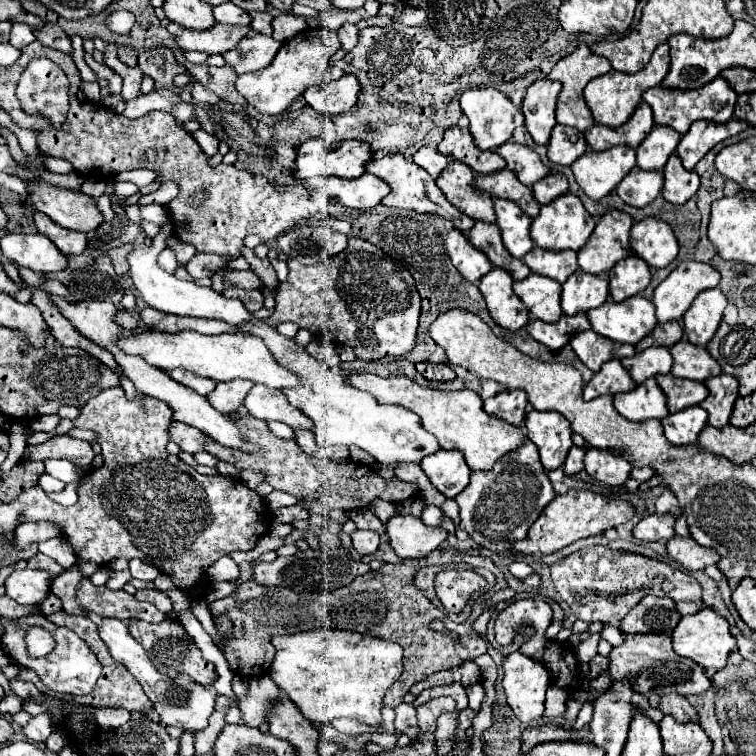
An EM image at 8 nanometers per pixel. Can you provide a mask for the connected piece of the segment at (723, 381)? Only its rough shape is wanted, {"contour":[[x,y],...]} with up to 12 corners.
{"contour":[[723,373],[709,377],[701,407],[709,425],[729,423],[739,383]]}

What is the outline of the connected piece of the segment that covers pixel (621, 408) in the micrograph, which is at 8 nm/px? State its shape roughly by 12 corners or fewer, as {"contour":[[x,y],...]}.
{"contour":[[655,379],[615,395],[615,409],[629,421],[663,419],[667,401]]}

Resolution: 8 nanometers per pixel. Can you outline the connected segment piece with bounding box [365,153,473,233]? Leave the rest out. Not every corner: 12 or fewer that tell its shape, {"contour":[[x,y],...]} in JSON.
{"contour":[[401,153],[371,159],[367,173],[383,179],[391,193],[383,205],[473,219],[453,207],[435,179]]}

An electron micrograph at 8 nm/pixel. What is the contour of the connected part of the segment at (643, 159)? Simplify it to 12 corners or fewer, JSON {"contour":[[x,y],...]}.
{"contour":[[655,125],[636,149],[636,165],[660,170],[681,135]]}

